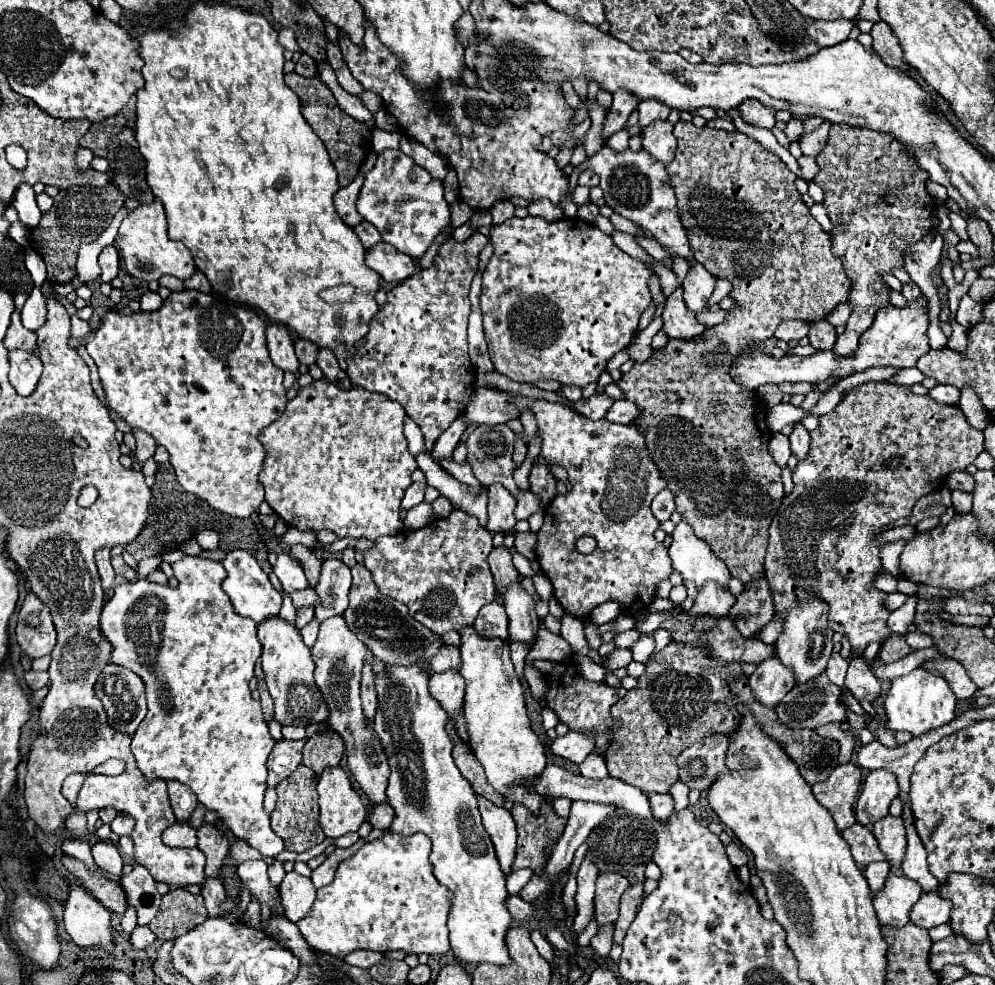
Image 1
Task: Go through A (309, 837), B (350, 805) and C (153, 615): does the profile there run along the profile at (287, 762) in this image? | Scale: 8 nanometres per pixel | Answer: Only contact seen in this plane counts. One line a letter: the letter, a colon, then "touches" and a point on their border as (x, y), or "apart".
A: touches (287, 776)
B: apart
C: touches (266, 765)

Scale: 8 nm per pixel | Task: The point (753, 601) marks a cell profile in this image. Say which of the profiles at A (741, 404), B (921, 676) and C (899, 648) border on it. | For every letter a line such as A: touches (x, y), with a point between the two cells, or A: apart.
A: touches (754, 580)
B: apart
C: apart

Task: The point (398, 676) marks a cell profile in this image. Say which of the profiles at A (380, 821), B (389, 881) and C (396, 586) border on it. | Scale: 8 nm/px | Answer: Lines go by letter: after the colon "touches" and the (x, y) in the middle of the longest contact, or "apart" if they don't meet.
A: touches (393, 812)
B: touches (434, 875)
C: apart

